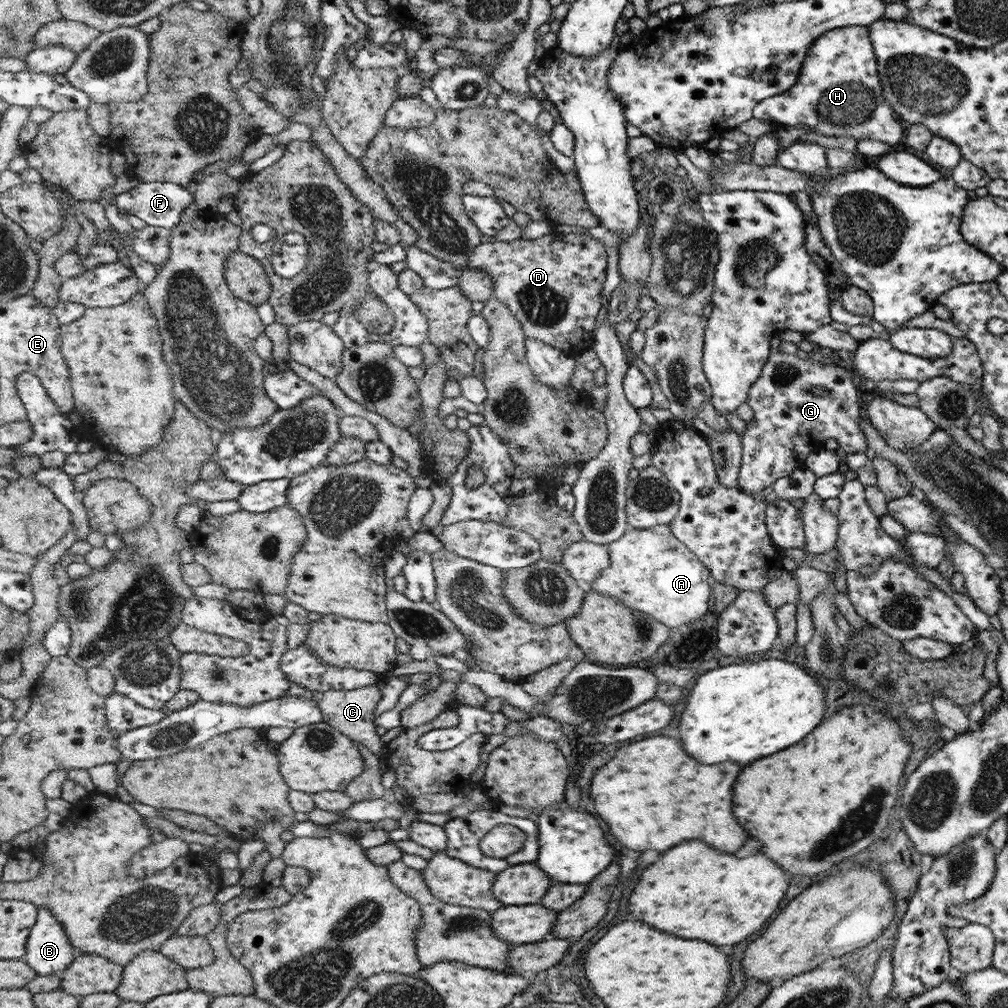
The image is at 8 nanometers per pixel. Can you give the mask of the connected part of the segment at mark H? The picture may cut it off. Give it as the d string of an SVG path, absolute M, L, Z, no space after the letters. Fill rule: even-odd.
M846 26L830 30L814 42L802 66L797 85L785 93L758 102L753 116L781 126L810 127L826 136L850 136L858 142L862 136L886 142L890 146L902 138L902 123L892 106L886 103L884 84L881 82L876 52L866 26Z

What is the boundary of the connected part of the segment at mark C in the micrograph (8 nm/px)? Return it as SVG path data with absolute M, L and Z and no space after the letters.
M376 684L354 690L328 690L326 692L310 693L309 697L317 702L323 714L323 721L336 727L342 734L349 735L354 741L362 742L378 758L385 758L385 744L376 733L373 714L376 703L382 698L382 691Z

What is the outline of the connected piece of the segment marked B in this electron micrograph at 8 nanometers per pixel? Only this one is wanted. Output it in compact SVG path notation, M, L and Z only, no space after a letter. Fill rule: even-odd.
M40 906L37 925L29 938L29 953L24 960L28 961L40 975L63 974L72 966L78 955L79 952L73 945L66 927L58 920L57 915L51 908Z

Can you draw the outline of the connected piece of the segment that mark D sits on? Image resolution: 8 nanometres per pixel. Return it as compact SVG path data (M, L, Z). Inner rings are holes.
M549 233L534 240L520 238L508 242L480 243L469 256L466 269L484 269L492 275L495 282L493 299L497 298L513 311L528 338L557 347L573 358L593 345L594 320L602 308L600 290L606 282L606 250L602 241L592 235L582 238L576 233Z

